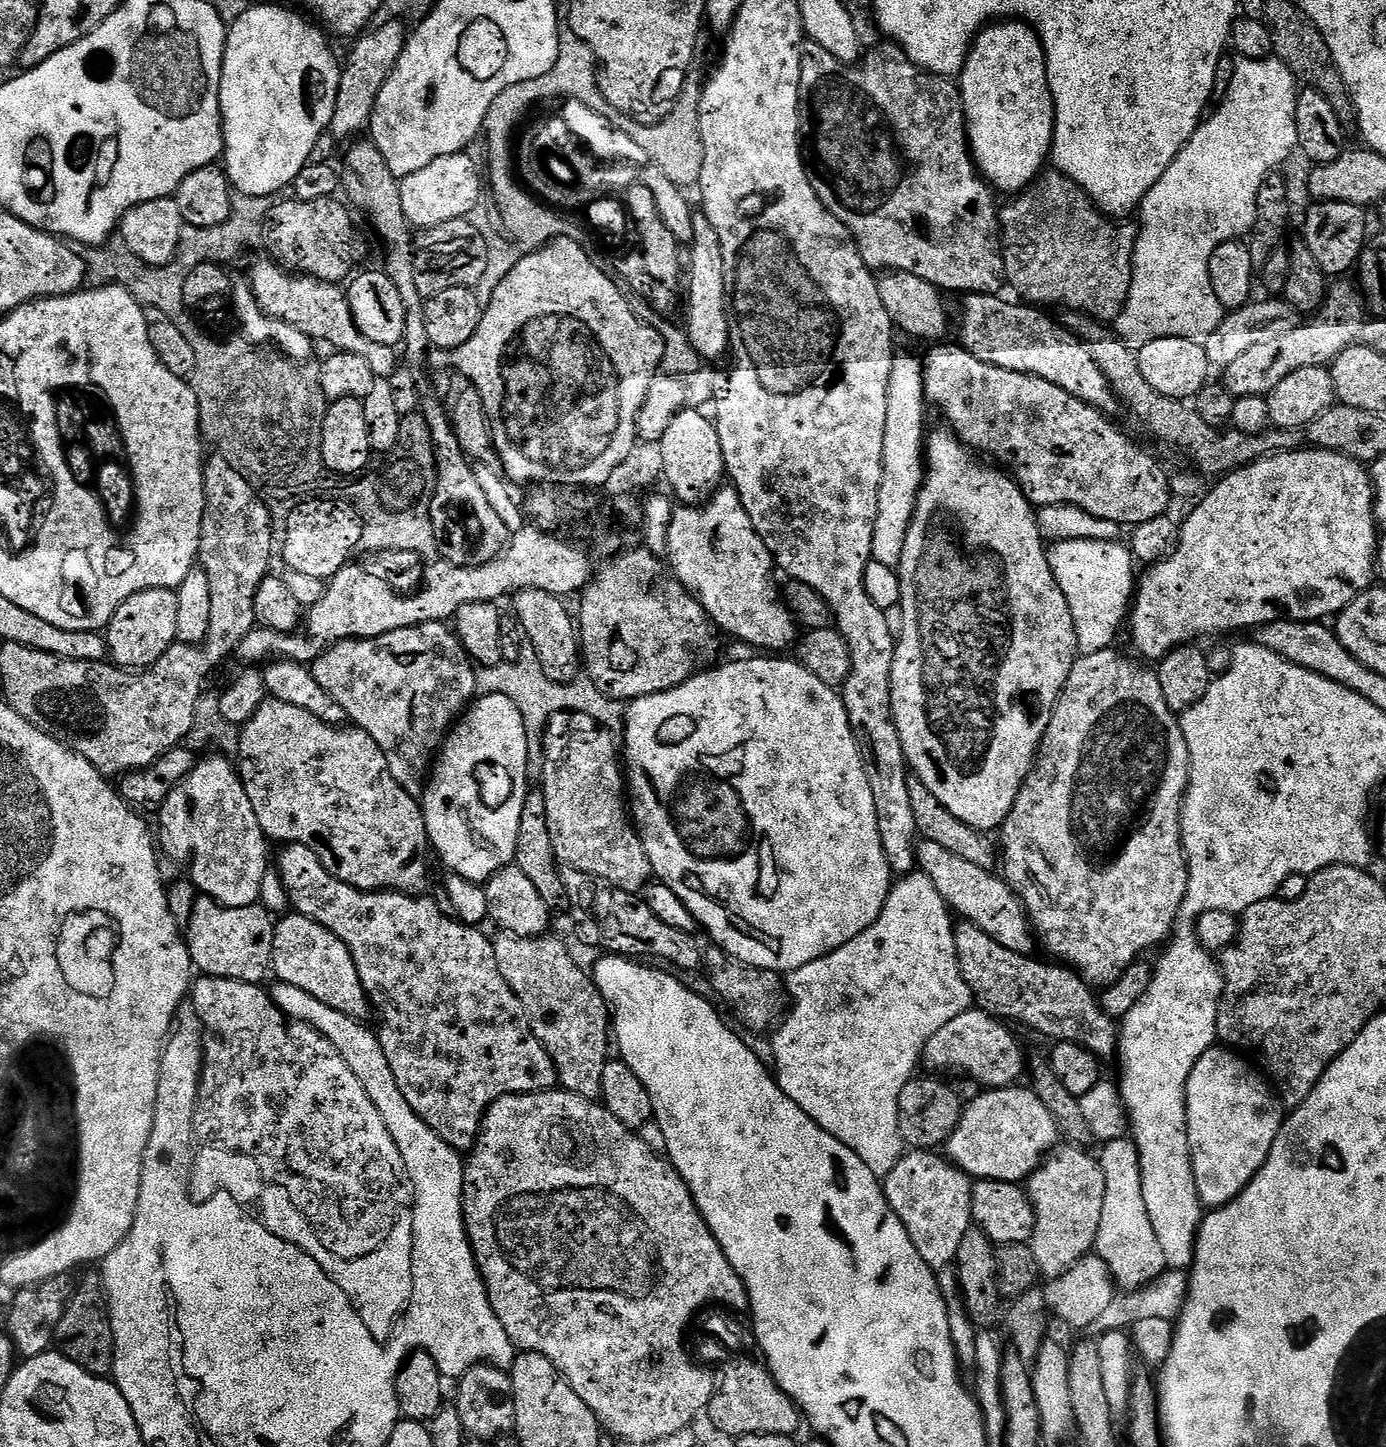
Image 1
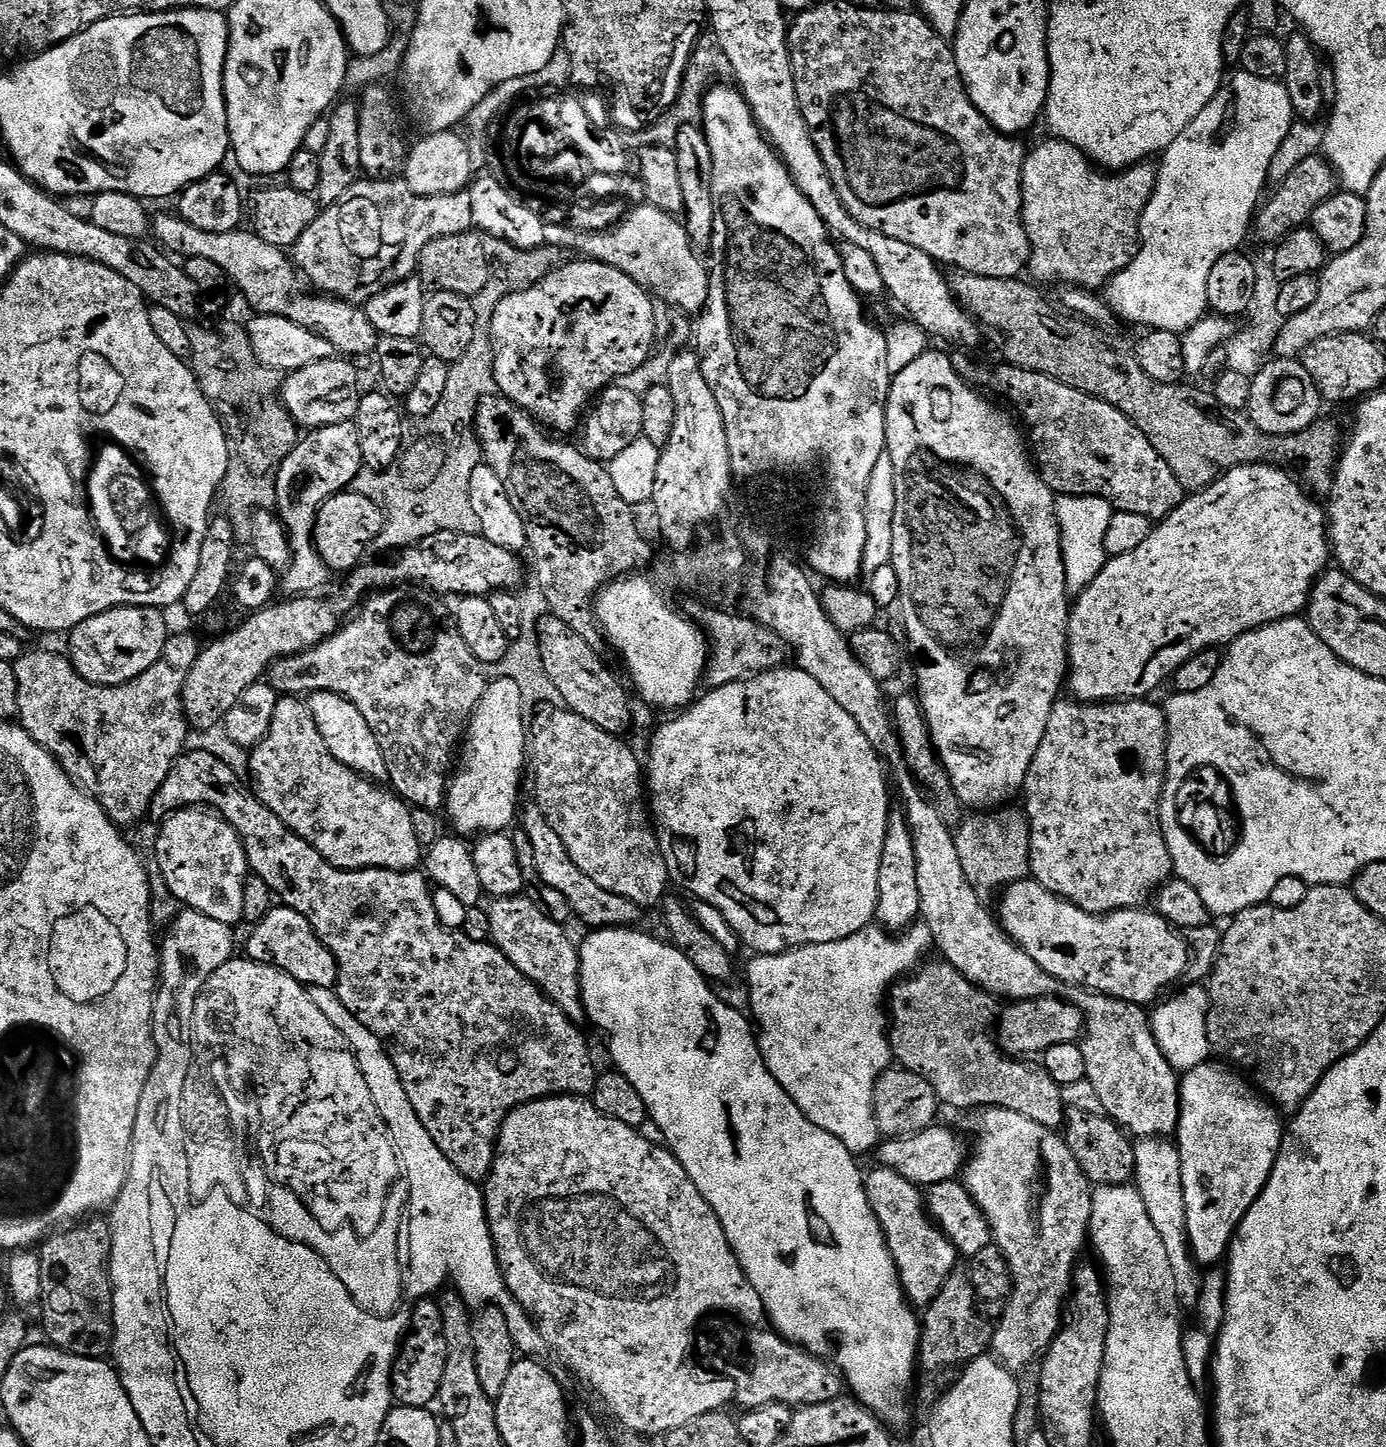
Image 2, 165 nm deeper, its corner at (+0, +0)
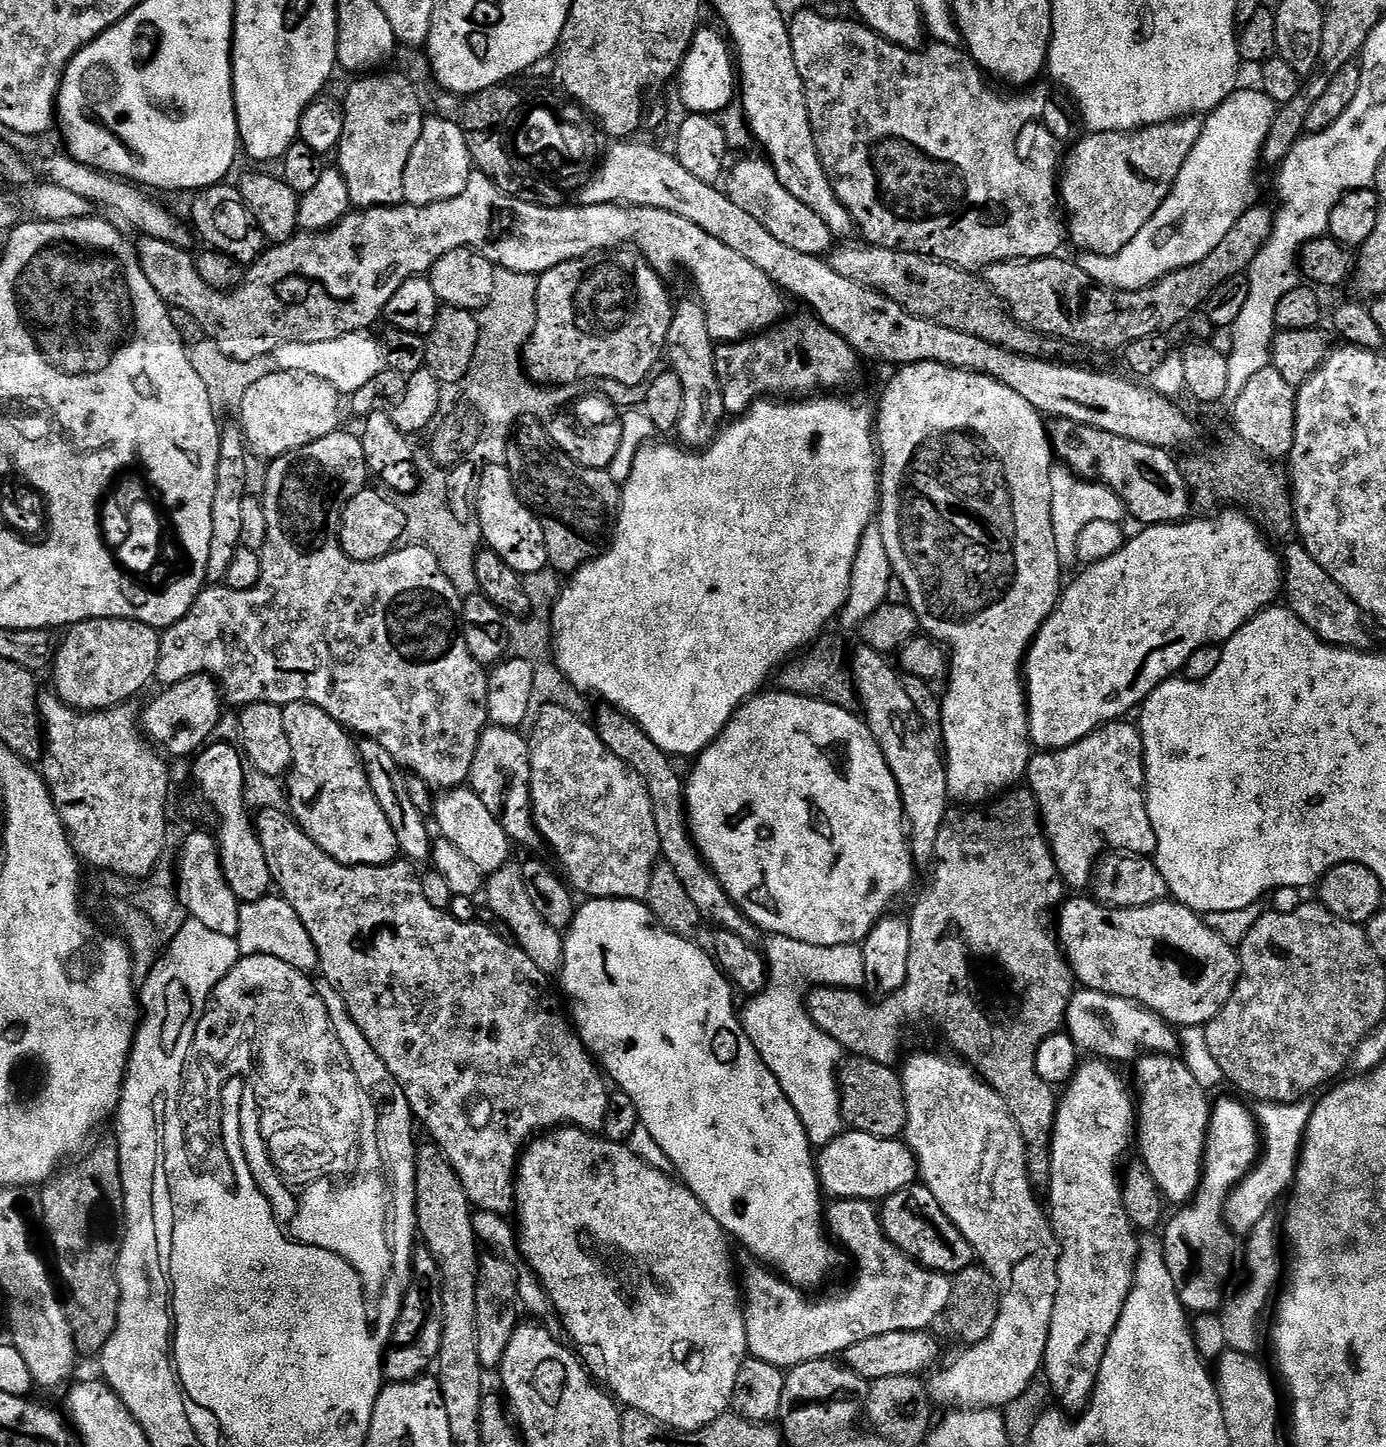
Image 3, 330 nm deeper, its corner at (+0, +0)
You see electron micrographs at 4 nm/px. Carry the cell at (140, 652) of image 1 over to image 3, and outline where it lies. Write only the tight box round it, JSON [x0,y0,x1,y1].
[50,620,161,712]

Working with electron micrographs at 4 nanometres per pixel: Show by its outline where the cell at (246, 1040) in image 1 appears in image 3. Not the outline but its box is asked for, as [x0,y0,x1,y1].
[188,955,377,1177]

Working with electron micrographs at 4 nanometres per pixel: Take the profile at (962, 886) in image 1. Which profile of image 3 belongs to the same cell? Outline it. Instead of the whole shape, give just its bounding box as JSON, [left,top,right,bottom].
[1058,899,1240,1028]

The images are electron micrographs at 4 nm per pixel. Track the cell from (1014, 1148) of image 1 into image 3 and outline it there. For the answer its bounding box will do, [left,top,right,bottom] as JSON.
[815,1130,918,1202]

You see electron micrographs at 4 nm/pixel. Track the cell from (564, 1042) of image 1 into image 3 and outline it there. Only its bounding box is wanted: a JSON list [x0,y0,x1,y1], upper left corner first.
[482,862,564,974]

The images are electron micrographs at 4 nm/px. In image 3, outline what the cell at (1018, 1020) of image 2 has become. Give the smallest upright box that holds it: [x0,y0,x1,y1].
[1066,987,1181,1062]

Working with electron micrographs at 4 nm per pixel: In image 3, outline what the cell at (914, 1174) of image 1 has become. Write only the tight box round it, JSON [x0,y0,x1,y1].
[742,1199,952,1370]

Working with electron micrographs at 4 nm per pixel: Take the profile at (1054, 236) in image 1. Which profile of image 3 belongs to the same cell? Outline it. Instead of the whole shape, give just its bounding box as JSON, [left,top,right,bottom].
[1058,115,1203,256]

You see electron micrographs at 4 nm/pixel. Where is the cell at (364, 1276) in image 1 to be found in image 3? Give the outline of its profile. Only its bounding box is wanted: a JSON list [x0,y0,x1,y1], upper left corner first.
[288,1130,392,1295]

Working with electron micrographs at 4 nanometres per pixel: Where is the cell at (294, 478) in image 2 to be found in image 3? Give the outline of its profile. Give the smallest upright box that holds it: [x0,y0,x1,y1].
[154,430,490,790]

